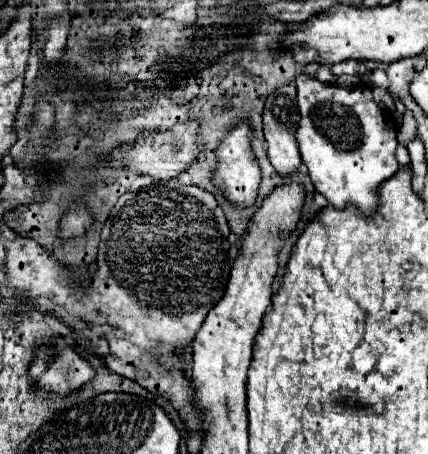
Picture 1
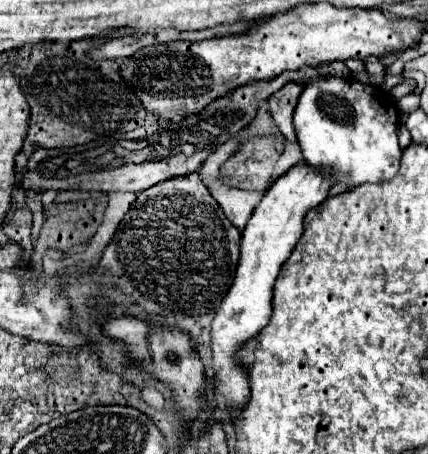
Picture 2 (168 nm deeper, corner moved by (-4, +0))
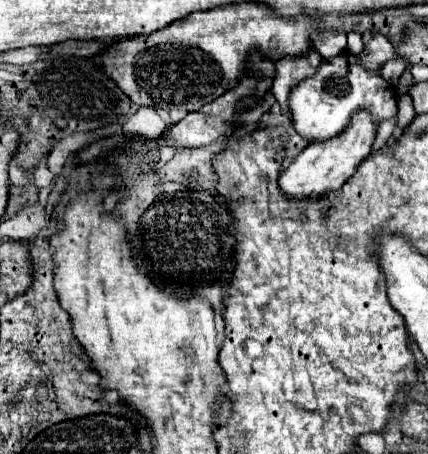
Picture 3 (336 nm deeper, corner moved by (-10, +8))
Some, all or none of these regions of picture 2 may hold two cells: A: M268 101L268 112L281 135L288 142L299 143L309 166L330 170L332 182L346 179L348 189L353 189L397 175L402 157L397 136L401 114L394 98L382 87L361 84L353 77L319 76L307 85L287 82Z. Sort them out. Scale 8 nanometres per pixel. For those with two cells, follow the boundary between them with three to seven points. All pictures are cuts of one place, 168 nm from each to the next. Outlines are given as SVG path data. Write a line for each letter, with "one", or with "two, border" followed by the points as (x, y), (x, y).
A: two, border (305, 85), (298, 96), (292, 115), (292, 125), (296, 141)

